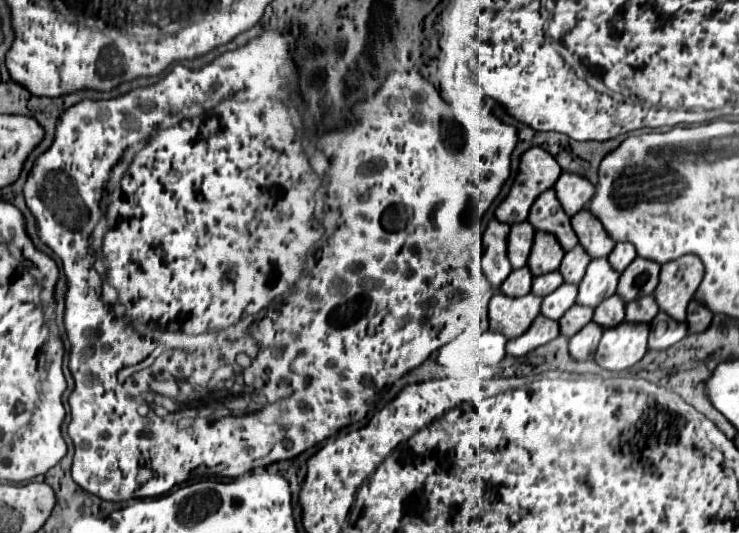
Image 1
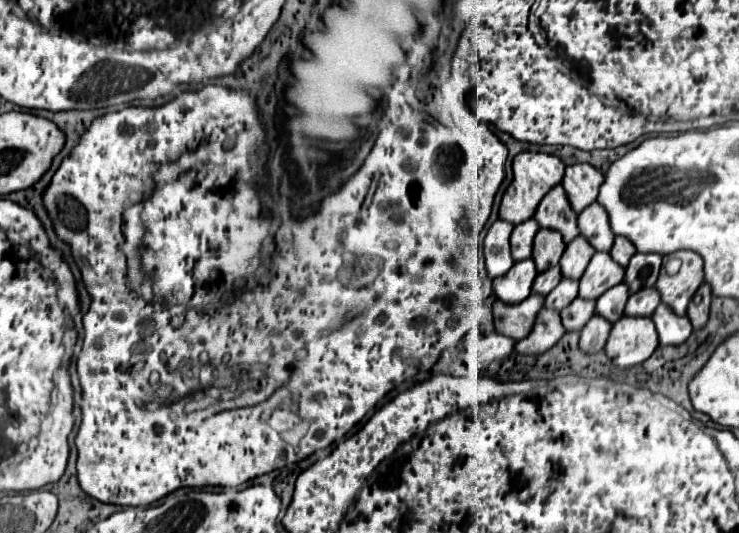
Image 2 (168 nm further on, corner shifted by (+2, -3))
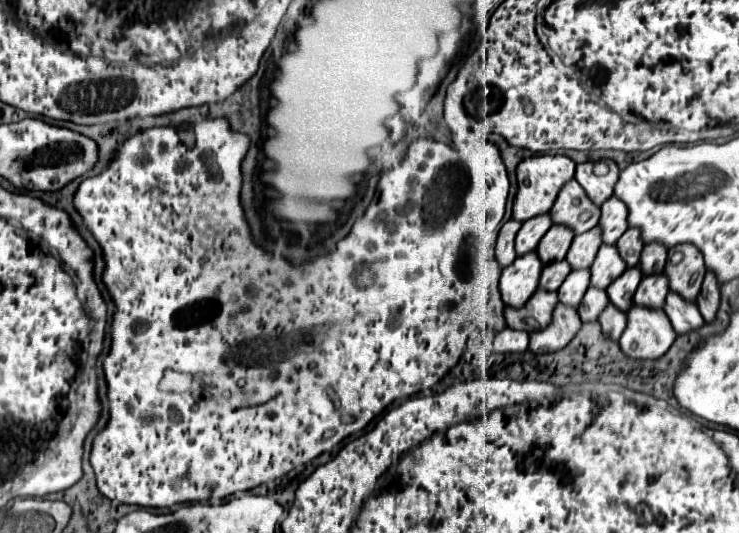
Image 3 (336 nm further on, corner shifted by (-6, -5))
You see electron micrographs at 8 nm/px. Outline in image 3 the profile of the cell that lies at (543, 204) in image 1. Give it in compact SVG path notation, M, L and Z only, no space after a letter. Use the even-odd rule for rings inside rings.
M571 180L571 182L567 182L561 188L561 192L559 192L559 196L557 196L557 200L555 200L555 204L553 204L553 208L551 208L549 214L551 214L551 220L555 224L565 224L565 226L573 228L575 234L583 234L589 228L597 226L599 216L601 216L601 210L591 200L587 200L587 194L579 186L579 182L577 180ZM585 210L591 210L593 216L583 222L579 216Z

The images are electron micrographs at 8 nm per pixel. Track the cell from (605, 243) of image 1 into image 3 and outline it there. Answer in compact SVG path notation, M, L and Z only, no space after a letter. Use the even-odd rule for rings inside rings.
M611 196L611 200L605 200L601 206L601 220L599 226L603 230L603 242L605 244L615 244L621 234L629 228L627 224L627 206Z

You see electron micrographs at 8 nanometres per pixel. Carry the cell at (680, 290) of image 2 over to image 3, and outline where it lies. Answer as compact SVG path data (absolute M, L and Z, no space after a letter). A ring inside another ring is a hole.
M691 244L675 246L673 250L679 250L683 254L683 260L679 264L667 262L665 274L669 278L669 288L687 300L695 300L701 290L703 276L707 272L703 264L703 254L699 252L697 246Z

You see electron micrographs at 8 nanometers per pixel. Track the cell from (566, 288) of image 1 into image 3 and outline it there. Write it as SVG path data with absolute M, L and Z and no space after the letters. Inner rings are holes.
M573 270L565 278L565 282L557 290L557 294L559 294L561 302L571 304L571 306L579 306L587 288L589 288L589 270Z

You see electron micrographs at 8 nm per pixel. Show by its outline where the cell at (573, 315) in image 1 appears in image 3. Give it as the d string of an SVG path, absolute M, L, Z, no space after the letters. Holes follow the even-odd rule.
M589 286L589 290L585 292L581 304L579 304L579 316L583 322L593 322L599 318L599 314L603 312L603 308L607 306L609 298L605 290L599 290L595 286Z

